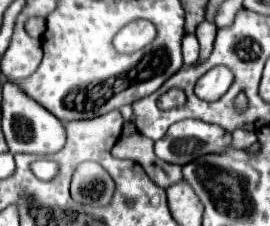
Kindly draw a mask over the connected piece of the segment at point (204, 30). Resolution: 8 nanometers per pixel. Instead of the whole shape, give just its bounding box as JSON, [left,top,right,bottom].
[196,22,216,62]

